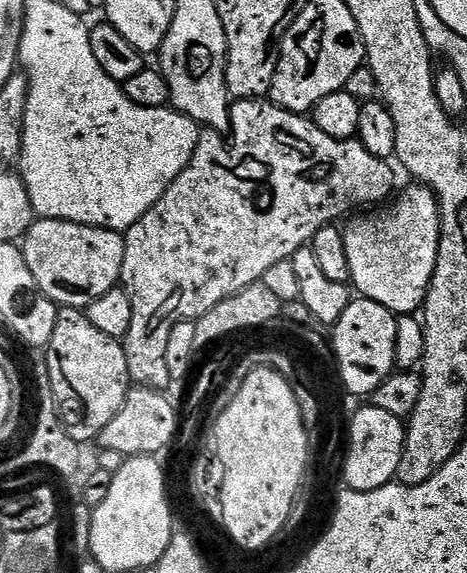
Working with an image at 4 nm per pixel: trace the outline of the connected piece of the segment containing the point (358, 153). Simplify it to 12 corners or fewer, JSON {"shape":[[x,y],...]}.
{"shape":[[236,101],[123,234],[128,376],[343,213],[385,158]]}

